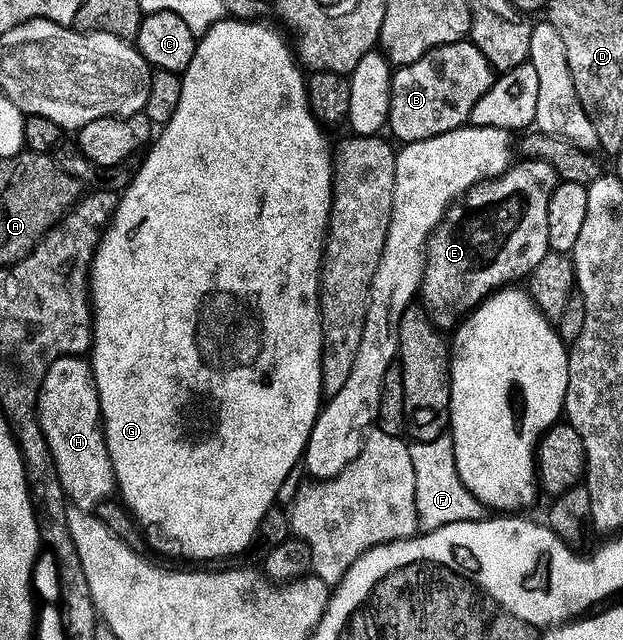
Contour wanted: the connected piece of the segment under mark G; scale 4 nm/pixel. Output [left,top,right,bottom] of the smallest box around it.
[90,19,334,561]

